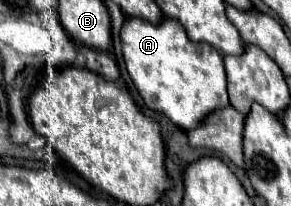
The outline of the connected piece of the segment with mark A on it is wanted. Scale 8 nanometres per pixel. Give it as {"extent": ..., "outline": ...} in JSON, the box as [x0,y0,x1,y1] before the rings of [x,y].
{"extent":[121,17,229,131],"outline":[[[129,17],[121,29],[123,57],[127,71],[153,111],[163,111],[177,127],[191,131],[199,127],[213,111],[229,105],[223,55],[207,43],[193,43],[181,23],[163,19],[159,25]]]}

